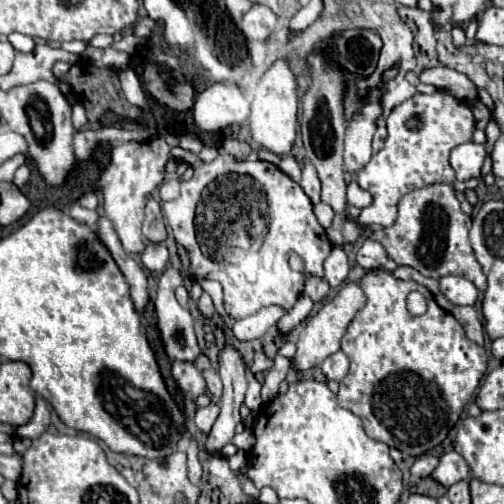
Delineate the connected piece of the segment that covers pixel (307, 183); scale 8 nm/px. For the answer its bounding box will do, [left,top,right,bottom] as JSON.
[299,160,321,204]

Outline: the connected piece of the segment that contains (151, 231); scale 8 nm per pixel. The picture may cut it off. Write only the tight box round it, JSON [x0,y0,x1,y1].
[142,200,167,244]

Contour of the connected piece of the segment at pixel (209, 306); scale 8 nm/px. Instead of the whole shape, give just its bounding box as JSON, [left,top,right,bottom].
[197,292,215,318]

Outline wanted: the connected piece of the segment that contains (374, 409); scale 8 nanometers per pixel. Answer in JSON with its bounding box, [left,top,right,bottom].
[337,268,487,456]

